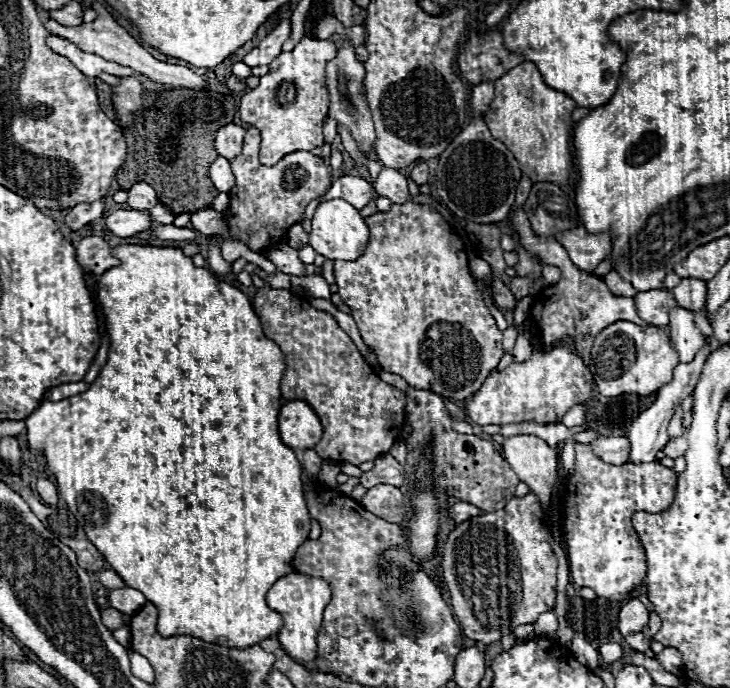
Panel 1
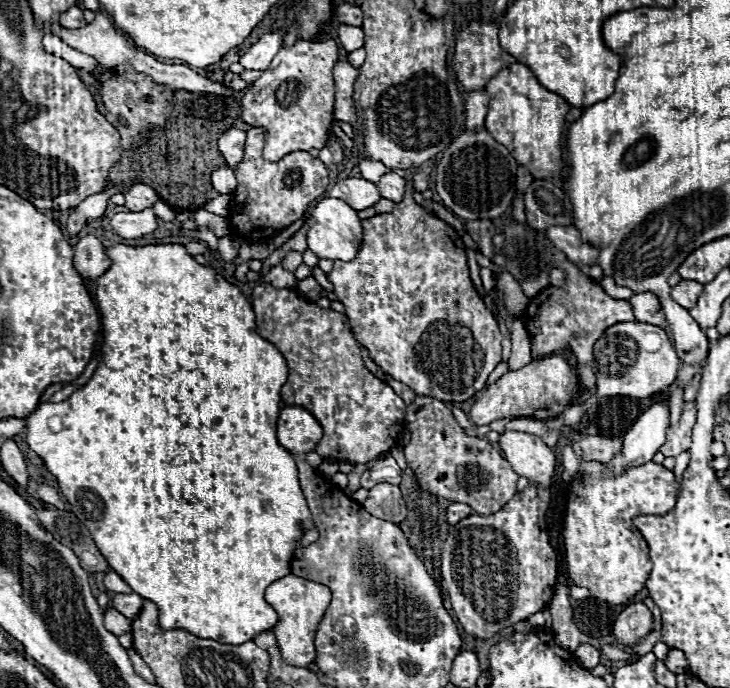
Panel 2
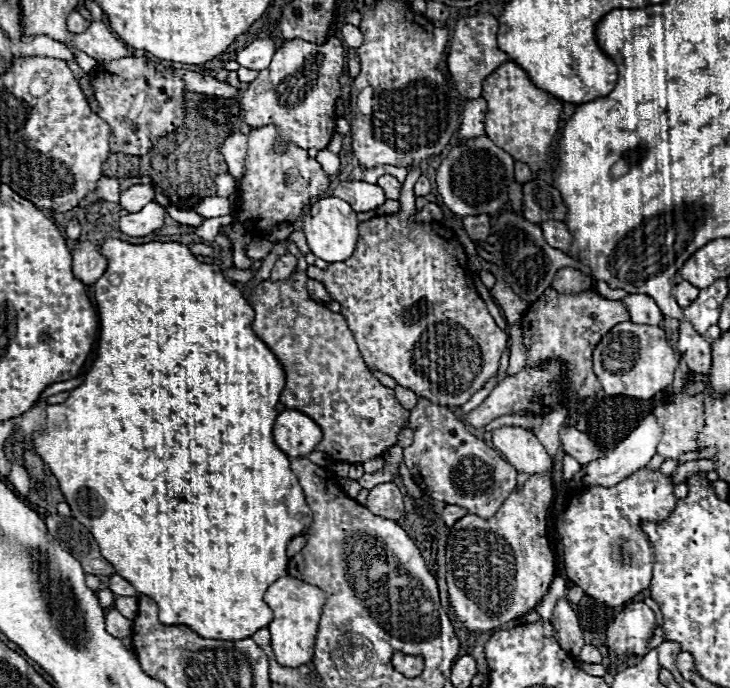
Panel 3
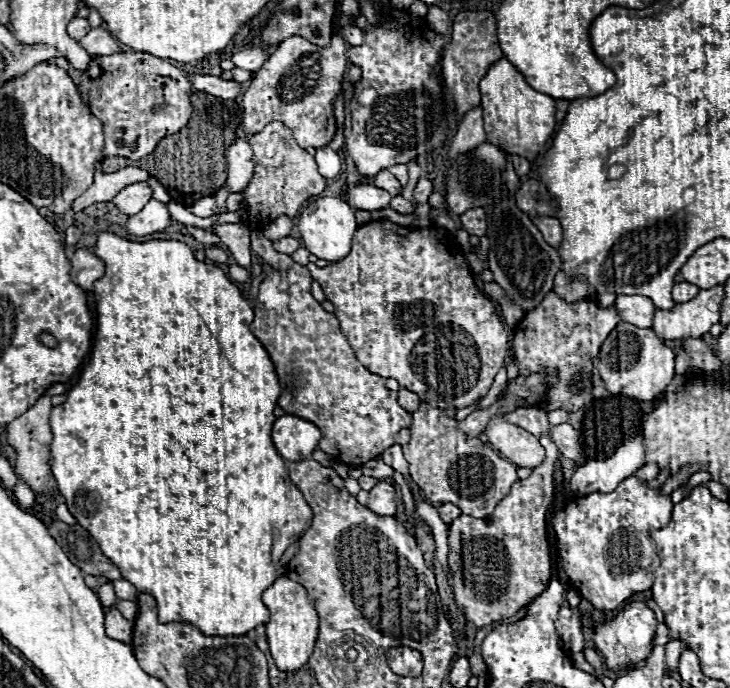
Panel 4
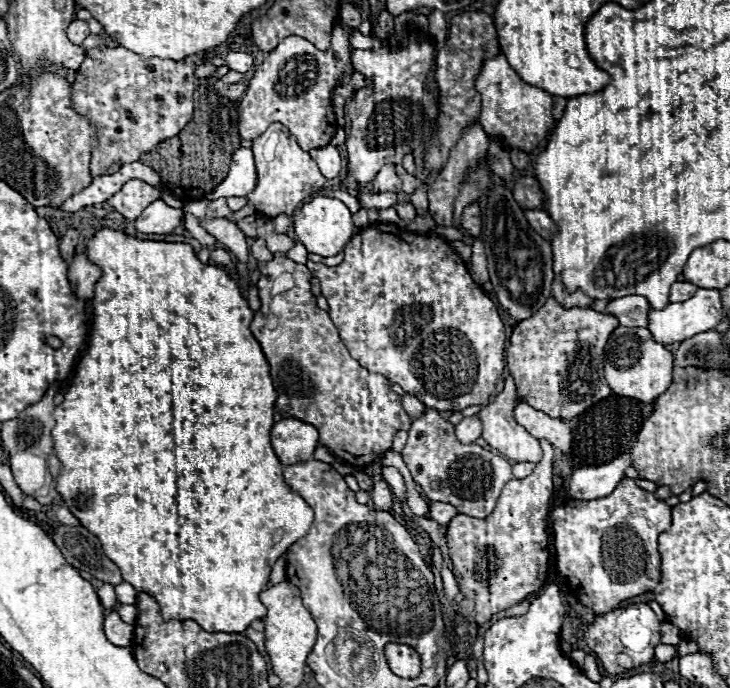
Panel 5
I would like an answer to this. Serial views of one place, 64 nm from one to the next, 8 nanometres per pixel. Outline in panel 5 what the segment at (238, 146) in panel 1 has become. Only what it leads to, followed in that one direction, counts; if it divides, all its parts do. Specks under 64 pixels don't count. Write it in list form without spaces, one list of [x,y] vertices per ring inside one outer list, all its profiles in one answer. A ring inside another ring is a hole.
[[[240,146],[232,154],[228,176],[220,186],[214,188],[214,192],[208,194],[208,198],[216,200],[216,198],[230,198],[230,196],[246,196],[248,192],[254,190],[254,186],[256,186],[256,168],[254,168],[252,150]]]

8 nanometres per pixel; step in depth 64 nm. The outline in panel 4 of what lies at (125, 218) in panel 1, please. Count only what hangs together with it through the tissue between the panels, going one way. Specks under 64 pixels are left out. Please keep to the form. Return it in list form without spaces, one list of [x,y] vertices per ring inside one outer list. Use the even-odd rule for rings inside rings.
[[[150,200],[142,208],[142,212],[138,212],[134,216],[128,216],[124,228],[130,234],[146,236],[146,234],[154,234],[154,232],[164,230],[168,224],[170,224],[170,214],[168,214],[166,204],[162,204],[158,200]]]

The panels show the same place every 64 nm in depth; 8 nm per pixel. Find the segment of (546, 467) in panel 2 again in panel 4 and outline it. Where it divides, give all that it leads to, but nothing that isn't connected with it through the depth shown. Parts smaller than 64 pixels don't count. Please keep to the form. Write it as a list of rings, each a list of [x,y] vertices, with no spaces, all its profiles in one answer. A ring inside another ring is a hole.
[[[496,416],[488,422],[486,432],[484,432],[494,446],[494,450],[502,452],[514,466],[518,468],[538,468],[546,454],[544,448],[540,446],[538,438],[520,426],[508,424],[502,416]]]

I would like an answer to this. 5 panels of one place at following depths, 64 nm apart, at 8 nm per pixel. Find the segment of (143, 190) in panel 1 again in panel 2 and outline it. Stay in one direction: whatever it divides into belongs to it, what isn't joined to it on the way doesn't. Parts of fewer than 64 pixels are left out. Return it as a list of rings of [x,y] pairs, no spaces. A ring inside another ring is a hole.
[[[134,184],[126,192],[128,210],[144,210],[146,206],[154,206],[156,202],[158,202],[158,194],[148,184]]]

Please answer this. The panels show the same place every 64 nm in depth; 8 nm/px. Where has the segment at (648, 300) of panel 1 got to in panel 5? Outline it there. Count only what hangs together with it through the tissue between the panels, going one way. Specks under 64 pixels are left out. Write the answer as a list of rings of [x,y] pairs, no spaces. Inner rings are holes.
[[[622,296],[610,300],[604,312],[614,314],[622,326],[646,328],[646,314],[650,312],[650,304],[642,296]]]

